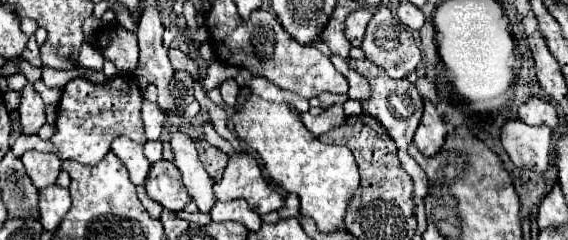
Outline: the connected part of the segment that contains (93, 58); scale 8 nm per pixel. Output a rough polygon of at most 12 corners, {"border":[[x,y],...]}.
{"border":[[84,42],[78,66],[102,72],[102,52]]}

